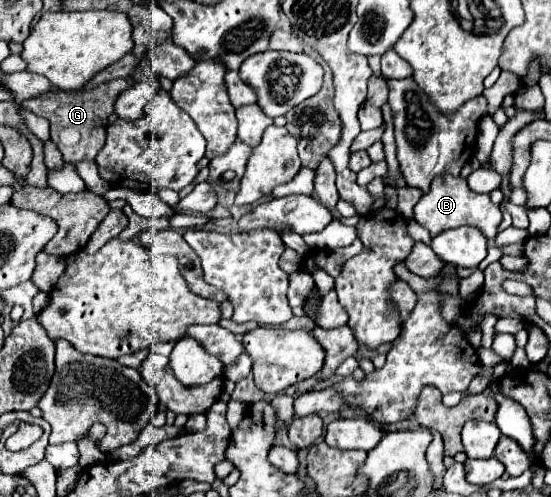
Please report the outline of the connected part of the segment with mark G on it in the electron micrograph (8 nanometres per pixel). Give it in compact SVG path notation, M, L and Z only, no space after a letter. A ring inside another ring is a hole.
M114 79L114 81L102 83L96 89L86 91L86 93L54 91L54 93L42 95L42 97L26 99L22 101L22 107L26 107L32 113L36 113L38 117L44 117L50 121L50 139L62 151L64 161L76 161L76 163L94 161L106 143L108 115L114 111L114 101L130 85L132 85L130 79Z

